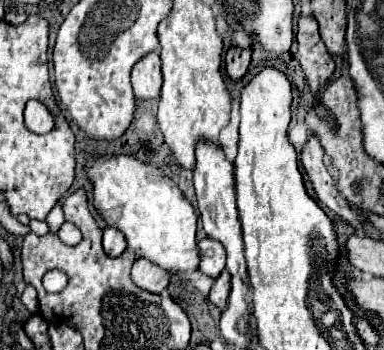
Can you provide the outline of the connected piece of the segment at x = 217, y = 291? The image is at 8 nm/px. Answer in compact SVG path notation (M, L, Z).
M221 271L221 275L215 279L215 283L211 287L209 301L215 303L219 309L225 309L225 305L227 305L227 297L229 297L229 289L231 289L229 279L231 279L229 271Z

